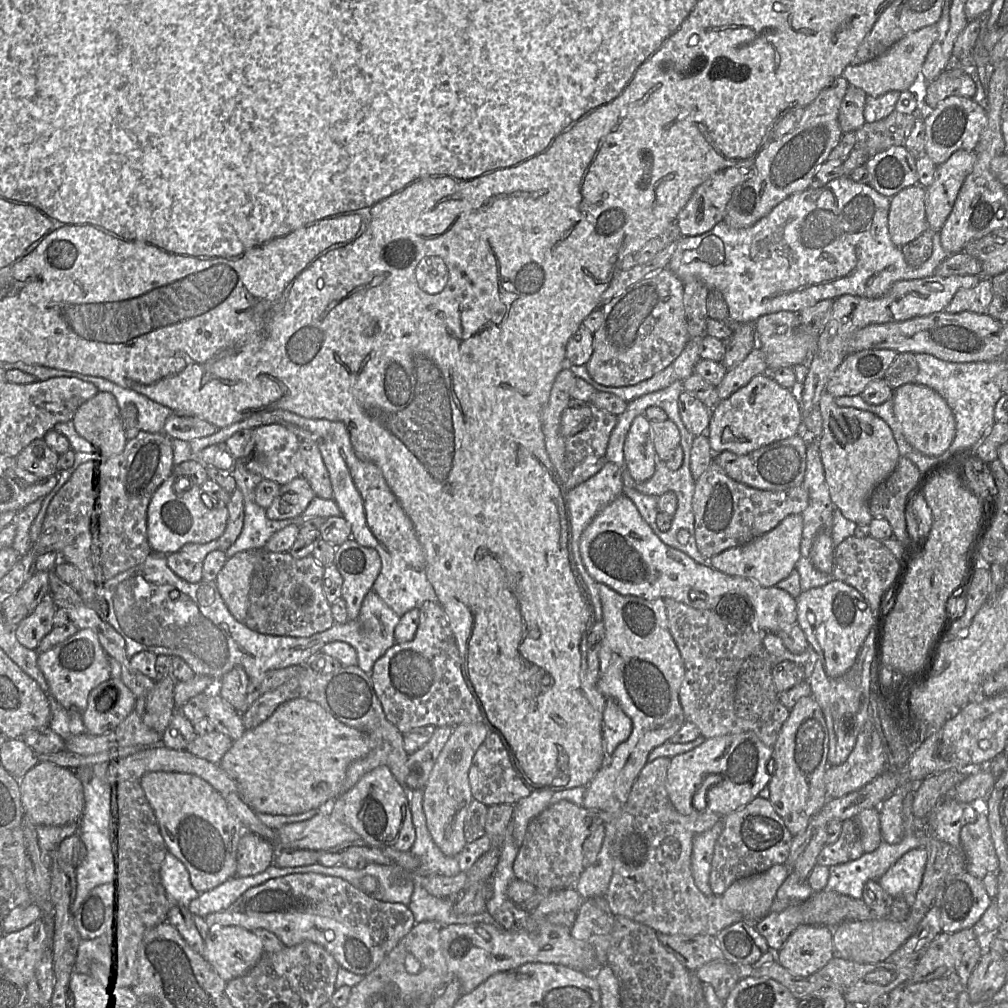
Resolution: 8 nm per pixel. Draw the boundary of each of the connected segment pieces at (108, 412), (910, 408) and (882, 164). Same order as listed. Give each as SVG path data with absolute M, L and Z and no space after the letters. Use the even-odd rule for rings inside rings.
M99 391L97 395L77 409L72 423L79 436L98 449L100 454L117 458L123 453L128 439L125 434L118 401L114 395Z
M909 383L893 391L892 399L894 415L911 446L928 456L939 456L949 449L956 435L956 423L952 410L940 394L927 386Z
M904 145L892 146L877 153L865 163L870 174L869 185L881 195L891 199L904 188L918 184L916 159Z

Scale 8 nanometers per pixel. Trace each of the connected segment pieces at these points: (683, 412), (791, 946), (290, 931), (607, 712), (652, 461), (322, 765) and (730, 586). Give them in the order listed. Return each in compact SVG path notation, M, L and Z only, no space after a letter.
M686 390L679 395L678 408L682 422L688 432L694 436L706 433L711 409Z
M800 925L779 949L778 962L795 975L809 976L834 956L833 928Z
M293 873L277 878L269 879L268 881L254 886L244 892L230 907L226 910L212 913L206 916L206 922L210 928L225 927L225 926L240 926L250 931L257 929L266 929L274 933L286 947L295 946L304 941L311 941L322 946L339 964L342 969L353 972L358 975L367 976L372 973L385 959L385 957L398 945L401 939L410 932L416 924L412 911L408 905L395 902L385 902L371 895L366 894L359 888L355 887L348 881L337 877L318 873Z
M606 698L602 726L605 757L610 758L617 746L629 738L631 732L631 719L614 699Z
M640 414L632 421L624 442L624 469L635 481L644 482L654 474L656 462L650 421Z
M296 698L281 704L259 726L246 730L219 764L234 779L240 795L257 813L288 815L333 802L340 794L349 765L370 750L371 738L367 733L338 721L314 701Z
M621 494L620 496L615 498L612 502L610 502L606 507L604 507L585 528L580 539L580 553L584 566L589 575L597 583L606 584L608 587L610 587L611 589L613 589L614 591L616 591L621 595L631 595L647 600L655 600L659 598L661 599L672 598L678 602L690 605L697 609L712 609L712 610L716 608L720 598L742 597L744 601L747 603L747 605L750 606L754 615L754 623L762 633L777 633L778 631L785 629L787 627L792 627L795 623L797 623L796 599L793 598L787 591L778 589L776 587L762 587L752 580L727 575L719 570L714 569L710 565L699 564L682 551L679 551L675 548L666 545L659 539L659 537L653 532L651 527L648 525L648 523L642 518L633 501L624 494Z

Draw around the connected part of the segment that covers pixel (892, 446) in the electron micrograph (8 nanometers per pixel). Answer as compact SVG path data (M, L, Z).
M827 392L820 399L819 410L823 432L818 449L831 501L846 519L857 525L869 525L874 518L868 505L870 496L893 472L900 457L893 433L878 416L852 407L839 407Z

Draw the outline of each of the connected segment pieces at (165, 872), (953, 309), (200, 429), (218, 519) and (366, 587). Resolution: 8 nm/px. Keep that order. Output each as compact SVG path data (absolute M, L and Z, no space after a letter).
M170 852L165 857L160 875L170 910L174 906L189 907L191 901L201 894L192 886L185 865Z
M982 277L975 287L959 290L943 311L949 314L964 311L986 314L992 296L990 278Z
M173 412L164 426L164 434L171 439L191 442L216 433L218 428L195 415Z
M173 473L156 490L148 506L148 538L153 552L160 554L172 554L179 552L188 543L206 544L218 540L226 530L229 512L227 506L211 508L207 505L212 497L204 493L200 486L194 486L186 492L178 494L175 491L177 475Z
M350 538L336 547L334 565L343 578L341 597L346 603L348 618L354 620L381 571L380 555Z

